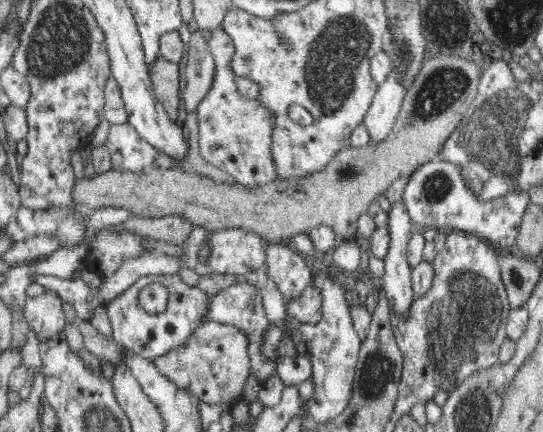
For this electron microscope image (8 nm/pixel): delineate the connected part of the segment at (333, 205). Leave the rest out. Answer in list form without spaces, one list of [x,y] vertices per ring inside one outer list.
[[[428,55],[421,66],[421,71],[409,85],[404,97],[399,115],[391,129],[391,133],[375,143],[360,148],[345,147],[335,154],[327,167],[321,171],[299,179],[289,178],[285,180],[275,179],[263,186],[246,187],[240,184],[230,186],[227,182],[215,182],[204,175],[191,174],[179,167],[163,167],[153,165],[145,171],[127,172],[111,168],[105,173],[95,173],[94,177],[86,177],[75,180],[72,198],[74,203],[87,211],[105,207],[119,207],[126,209],[134,217],[158,218],[159,234],[171,233],[171,217],[175,215],[185,218],[195,226],[201,226],[206,231],[223,231],[231,228],[240,228],[247,232],[260,235],[266,245],[286,243],[295,235],[309,233],[319,225],[329,226],[341,241],[356,241],[357,219],[367,211],[369,204],[385,192],[387,188],[399,177],[409,176],[416,169],[433,159],[438,159],[443,142],[451,135],[451,132],[459,125],[464,113],[475,99],[480,85],[481,70],[473,61],[467,61],[463,57],[431,57]]]

